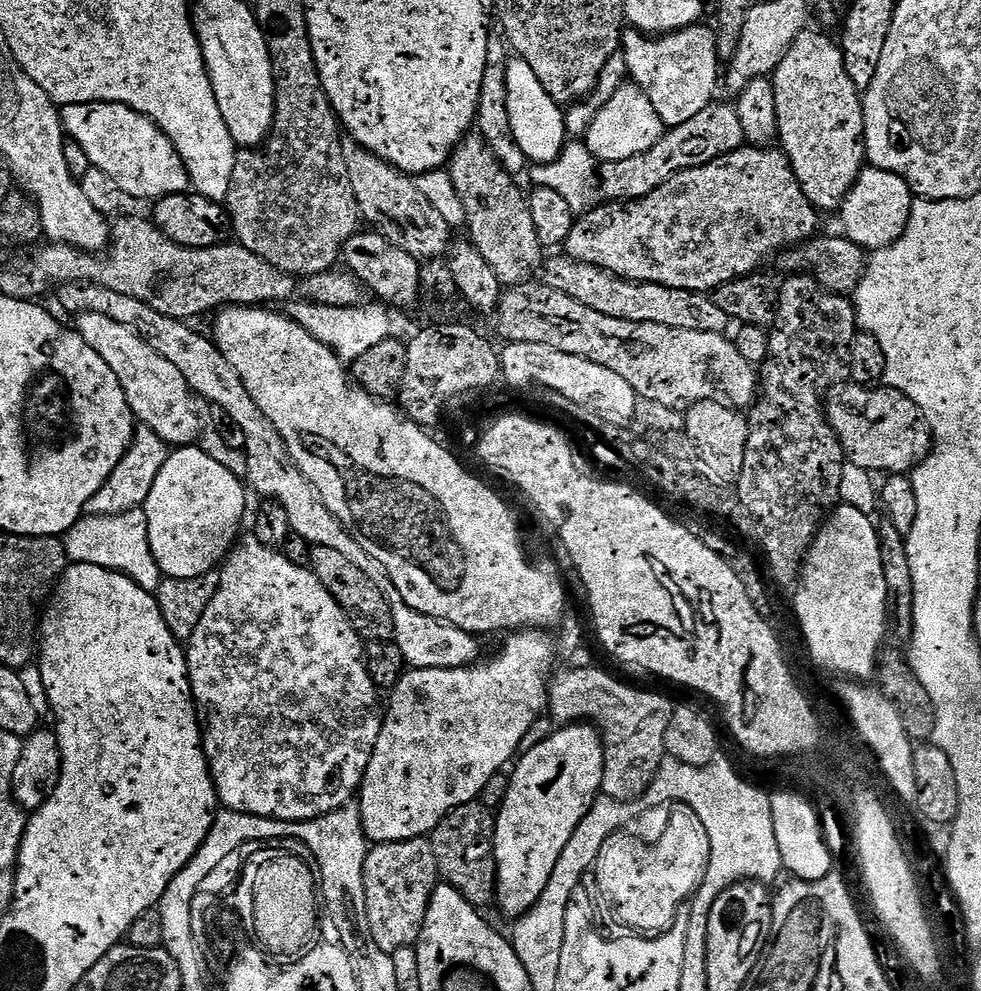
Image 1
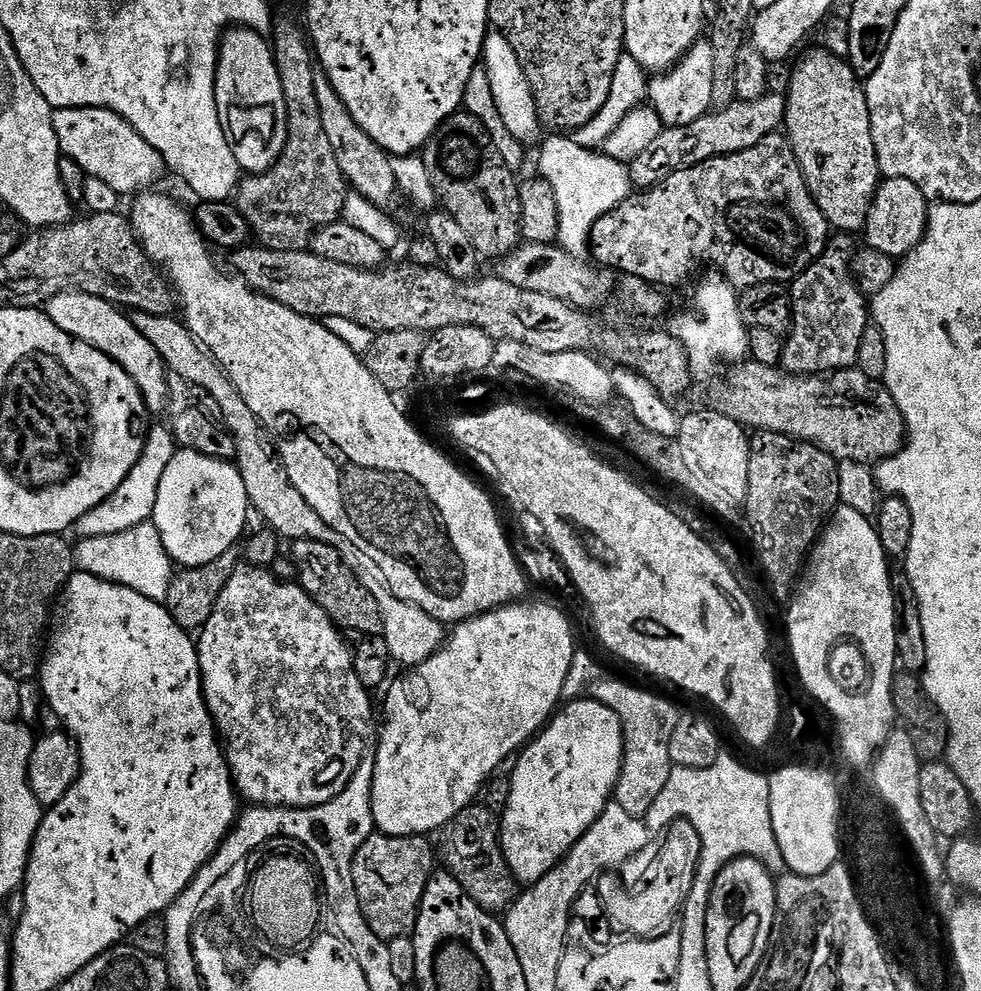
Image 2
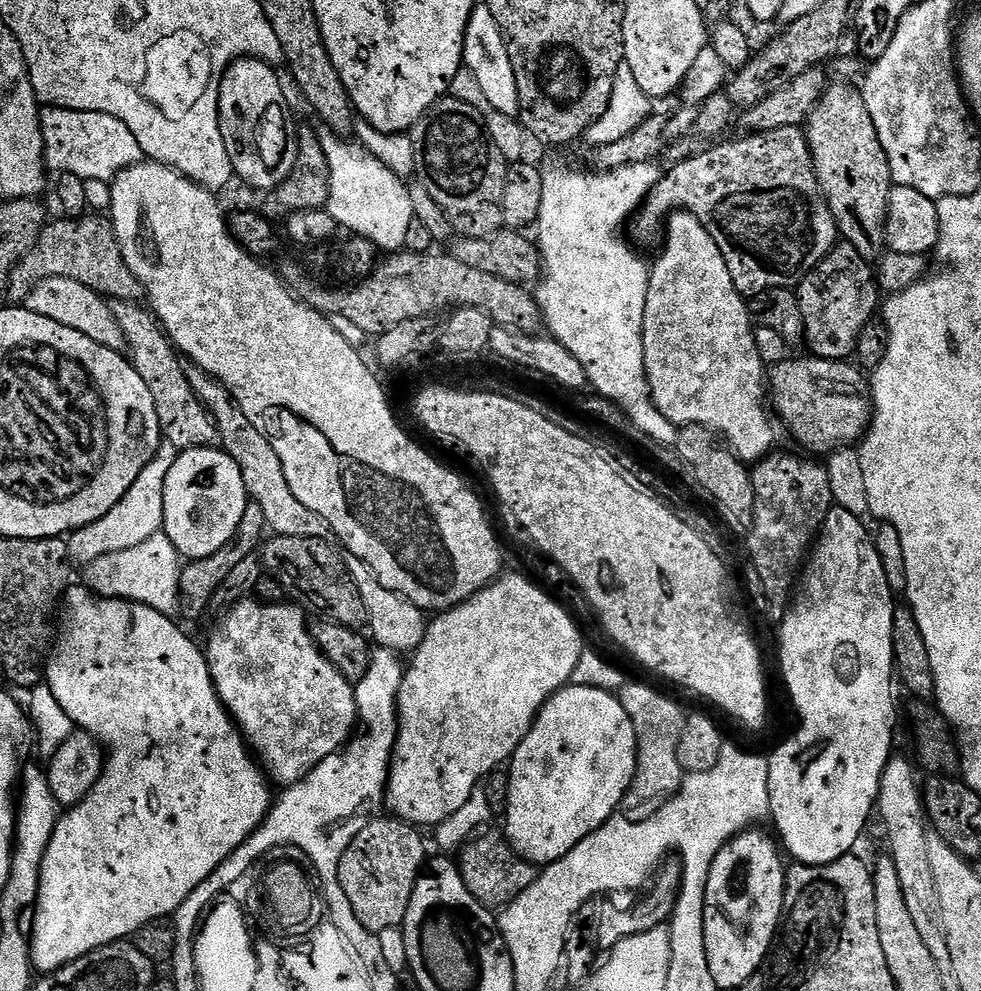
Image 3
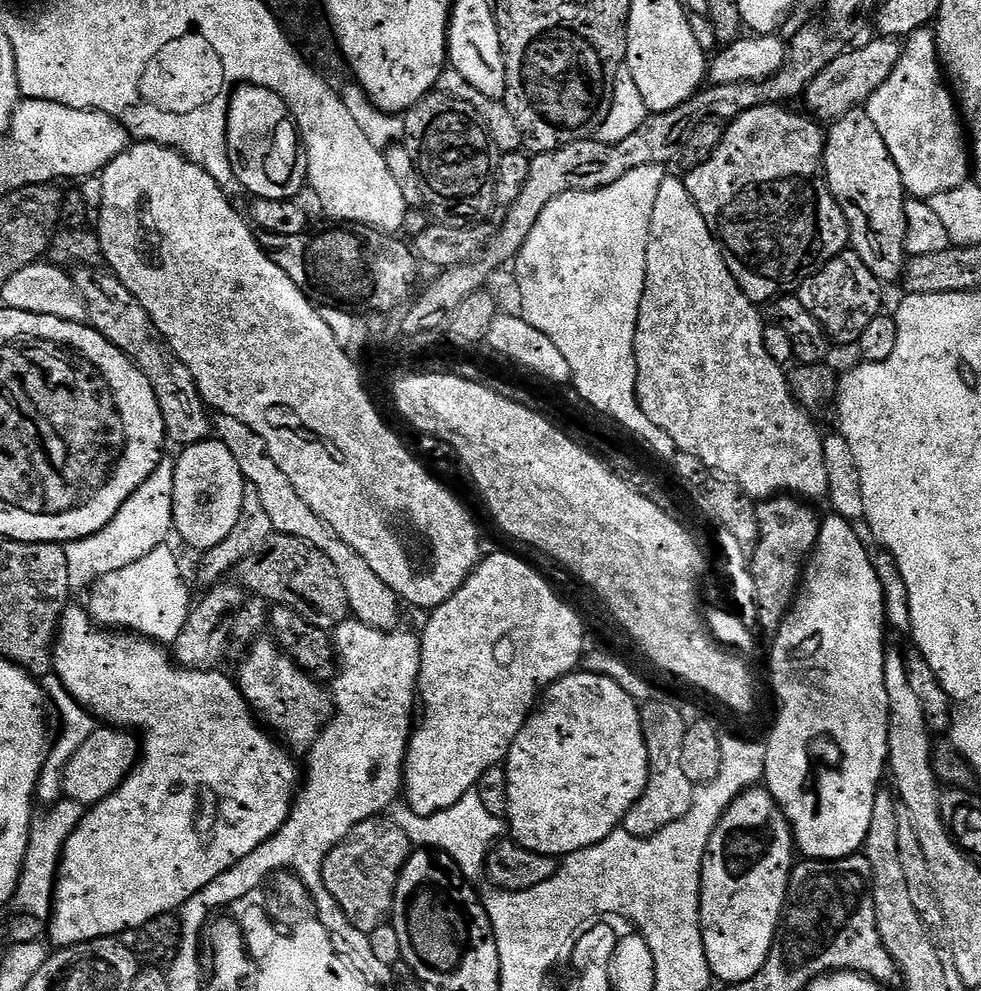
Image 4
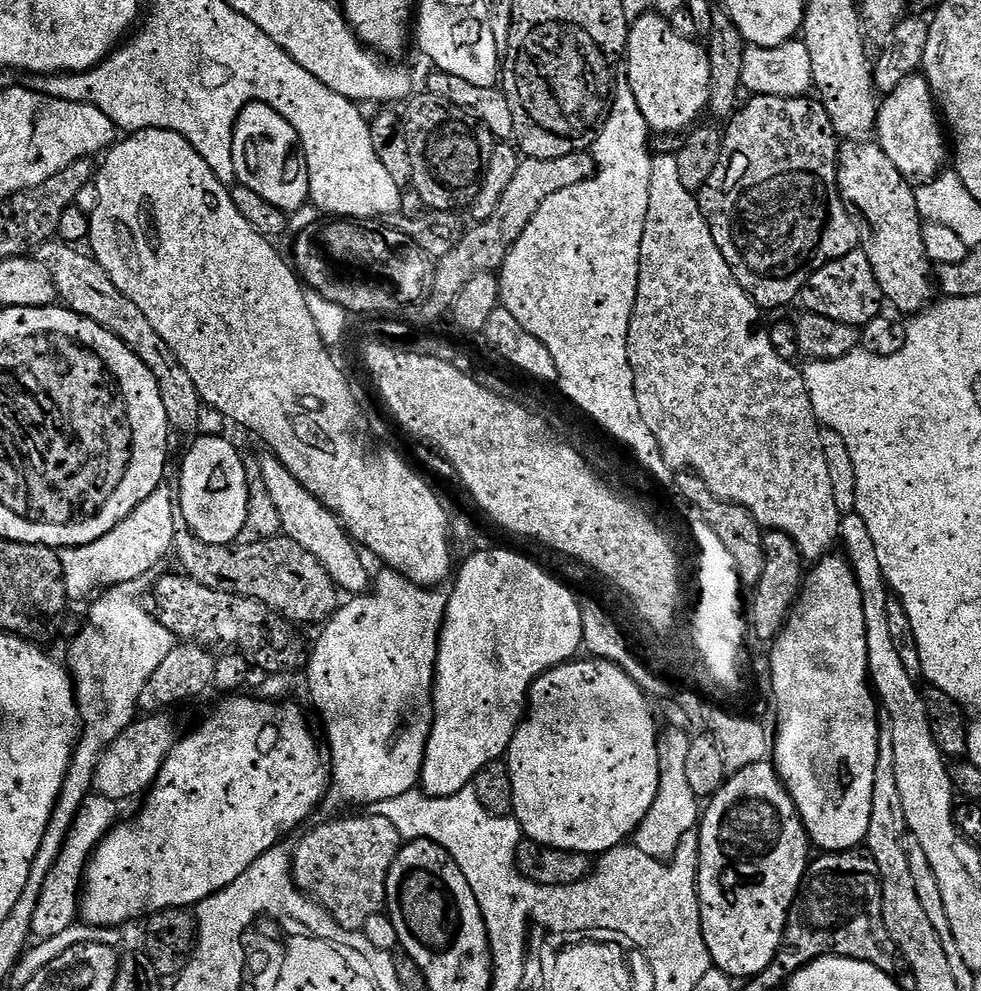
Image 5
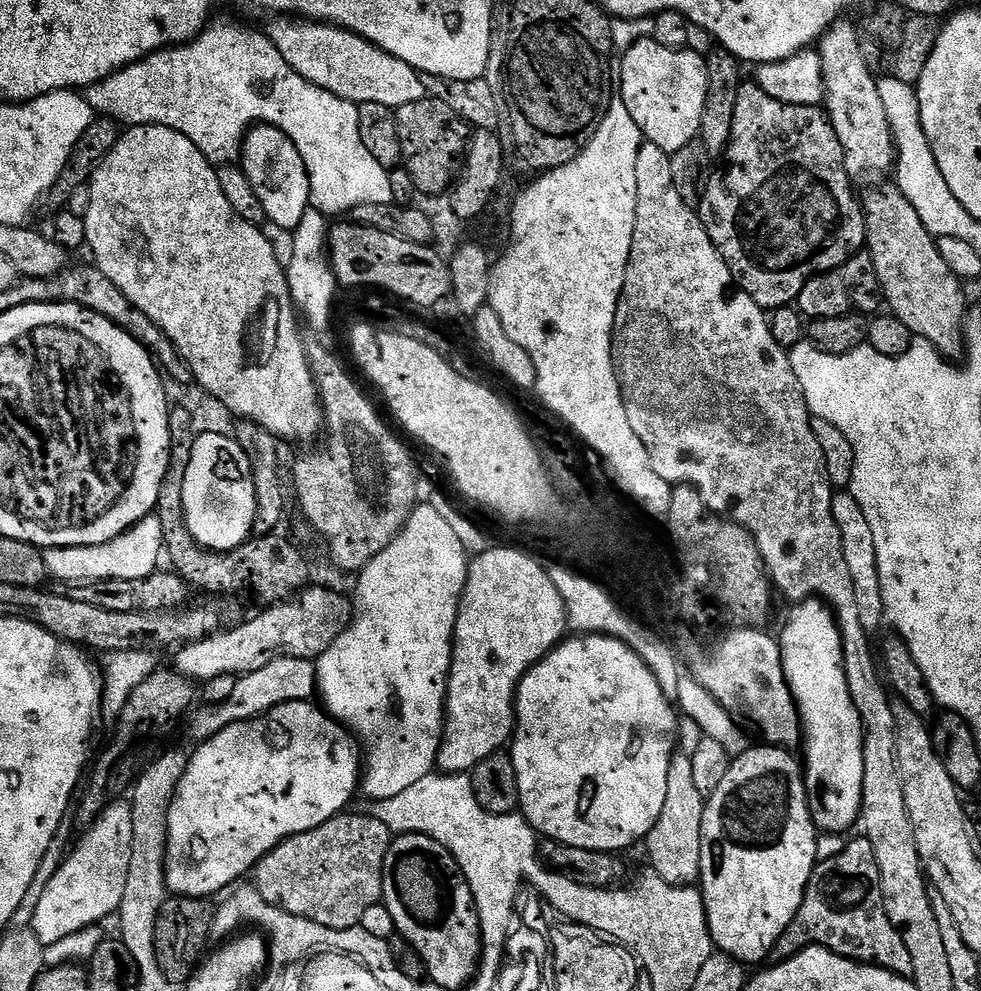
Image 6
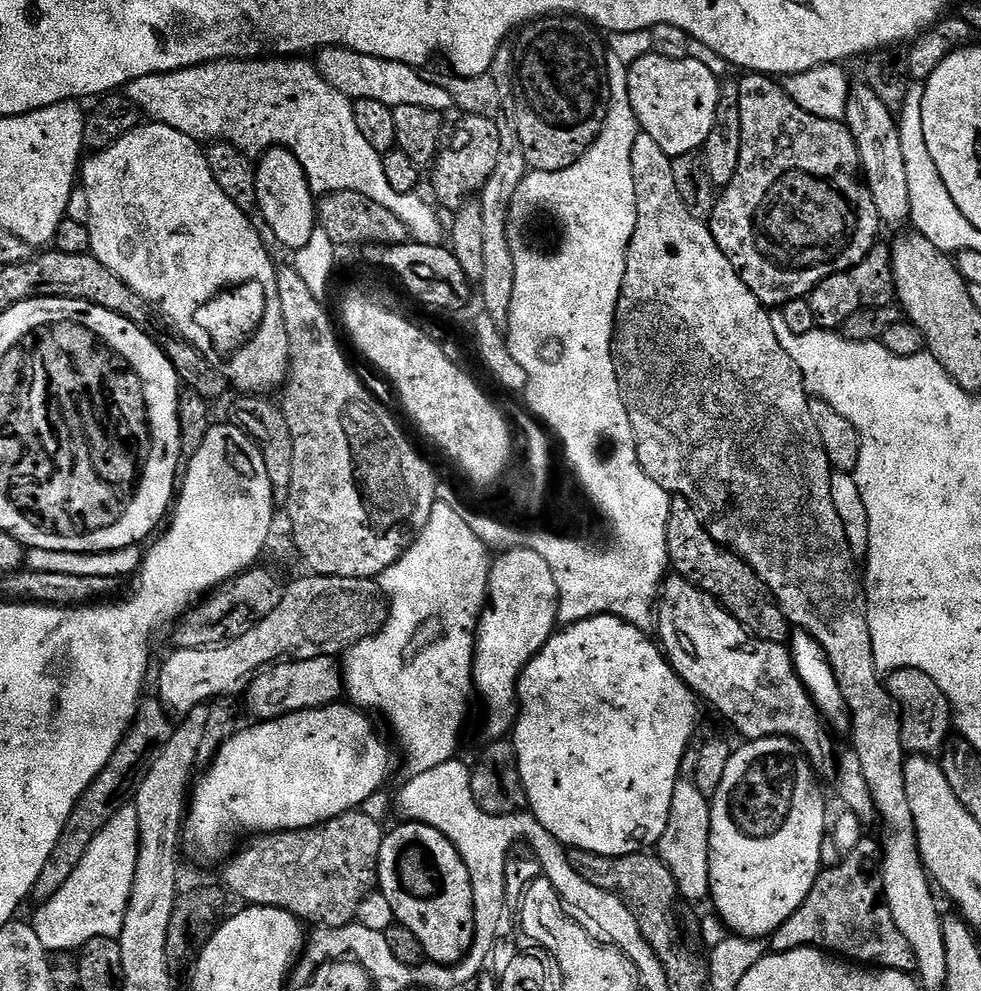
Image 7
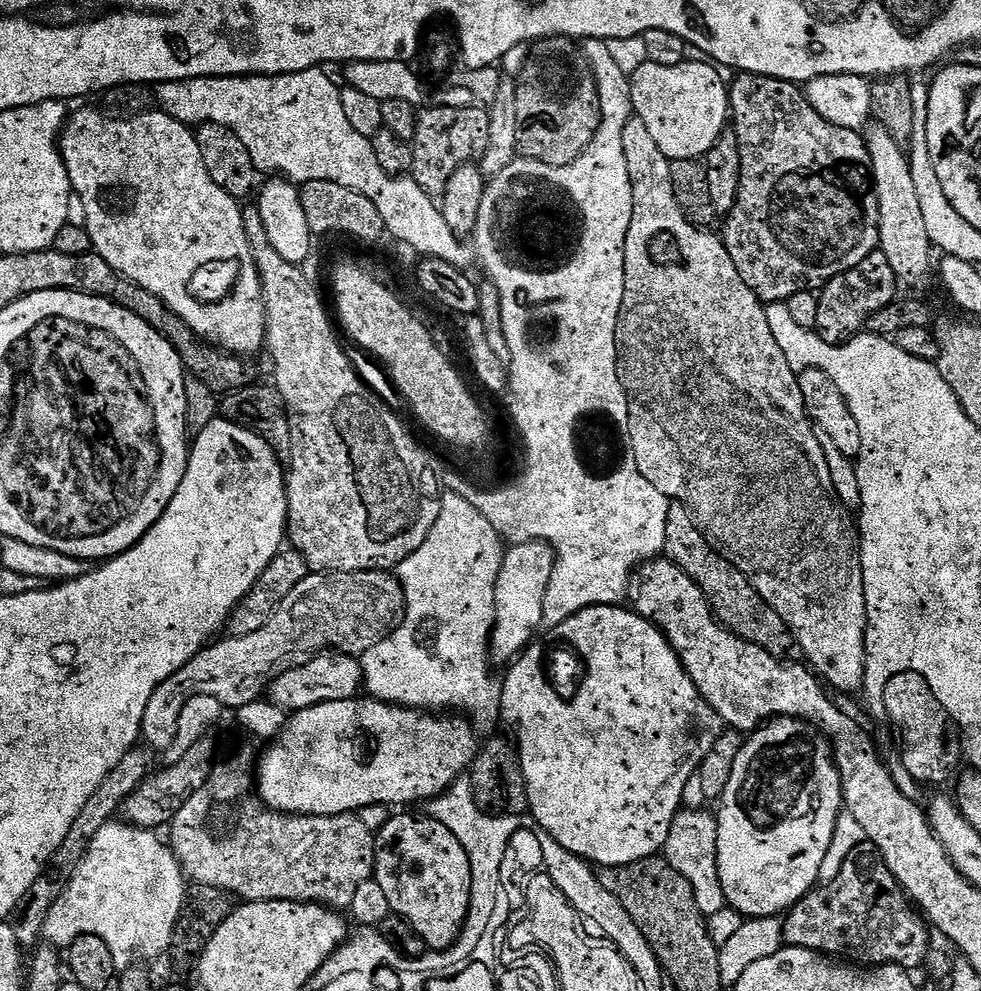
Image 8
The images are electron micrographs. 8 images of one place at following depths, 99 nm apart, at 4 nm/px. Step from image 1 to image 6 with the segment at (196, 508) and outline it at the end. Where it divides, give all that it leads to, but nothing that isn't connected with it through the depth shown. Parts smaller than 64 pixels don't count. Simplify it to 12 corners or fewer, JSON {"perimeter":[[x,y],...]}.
{"perimeter":[[197,436],[182,500],[212,552],[249,541],[250,458],[239,439]]}

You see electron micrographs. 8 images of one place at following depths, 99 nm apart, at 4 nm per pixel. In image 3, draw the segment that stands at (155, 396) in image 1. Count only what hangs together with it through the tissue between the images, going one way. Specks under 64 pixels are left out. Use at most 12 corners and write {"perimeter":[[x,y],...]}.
{"perimeter":[[46,278],[26,306],[124,352],[110,303],[74,278]]}

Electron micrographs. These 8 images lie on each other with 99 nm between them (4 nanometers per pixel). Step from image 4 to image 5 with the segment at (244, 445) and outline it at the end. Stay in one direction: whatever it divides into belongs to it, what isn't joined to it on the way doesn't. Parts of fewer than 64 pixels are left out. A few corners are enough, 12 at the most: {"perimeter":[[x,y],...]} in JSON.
{"perimeter":[[261,455],[281,533],[326,566],[341,593],[369,591],[339,515],[276,456]]}

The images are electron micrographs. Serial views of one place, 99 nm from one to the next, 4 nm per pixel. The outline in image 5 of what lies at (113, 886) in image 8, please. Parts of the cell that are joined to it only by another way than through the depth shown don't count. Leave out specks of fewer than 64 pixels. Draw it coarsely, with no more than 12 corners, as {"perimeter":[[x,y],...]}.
{"perimeter":[[90,795],[38,894],[32,935],[77,919],[92,854],[116,827],[117,801]]}

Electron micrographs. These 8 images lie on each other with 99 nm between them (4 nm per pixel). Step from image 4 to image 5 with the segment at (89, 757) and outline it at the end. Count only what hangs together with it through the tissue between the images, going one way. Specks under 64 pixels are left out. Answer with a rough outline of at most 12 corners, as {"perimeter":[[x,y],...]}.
{"perimeter":[[168,714],[133,720],[100,760],[95,795],[143,797],[174,750]]}

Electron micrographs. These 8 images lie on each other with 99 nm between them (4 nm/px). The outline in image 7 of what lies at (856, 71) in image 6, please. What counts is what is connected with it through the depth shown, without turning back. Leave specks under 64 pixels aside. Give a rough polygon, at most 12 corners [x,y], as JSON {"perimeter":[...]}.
{"perimeter":[[867,84],[848,93],[863,183],[885,225],[914,203],[897,117]]}

